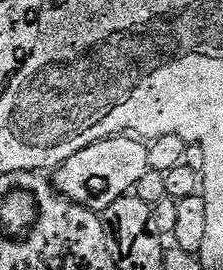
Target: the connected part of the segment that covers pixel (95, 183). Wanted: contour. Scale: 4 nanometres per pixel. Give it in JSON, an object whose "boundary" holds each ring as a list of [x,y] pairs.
{"boundary":[[[130,134],[114,135],[81,149],[81,153],[73,153],[69,161],[54,168],[53,182],[56,191],[69,201],[102,213],[106,207],[113,205],[113,201],[132,194],[137,181],[141,181],[148,169],[147,143]]]}

